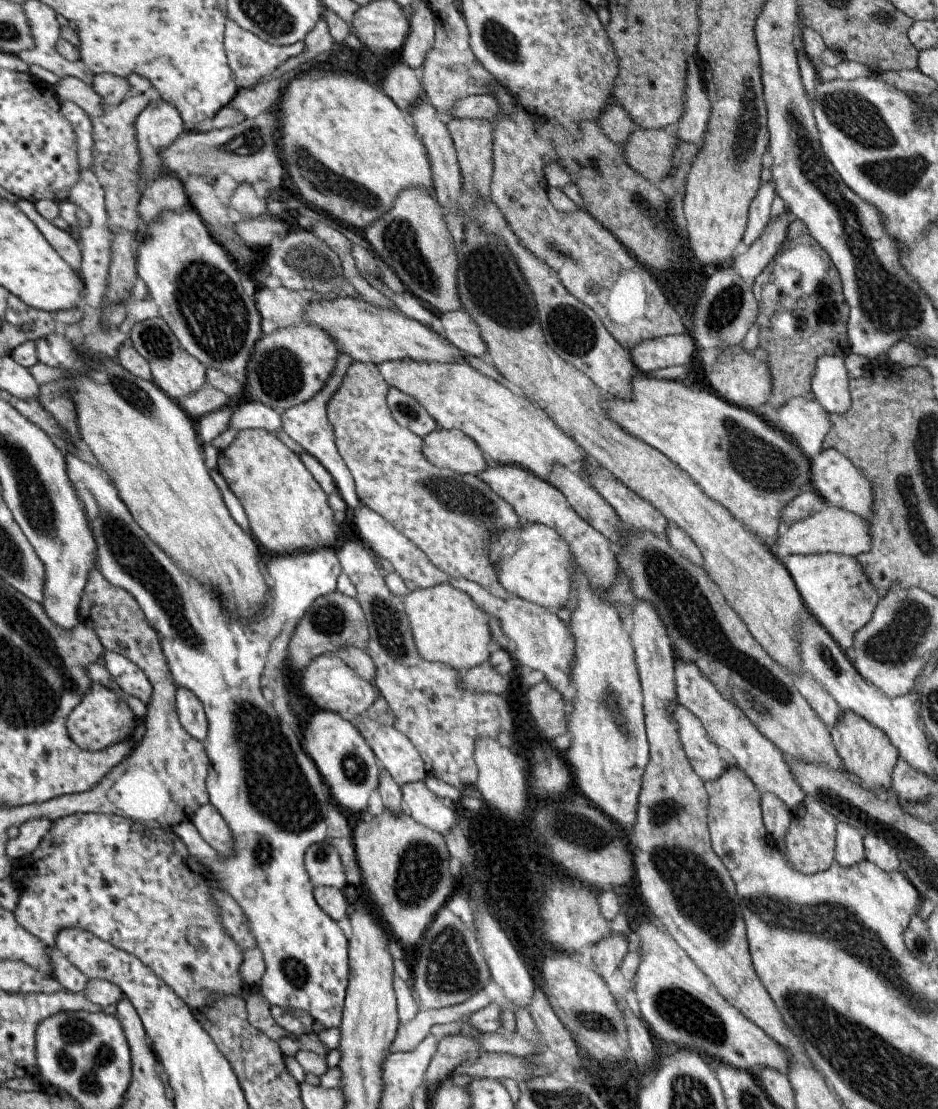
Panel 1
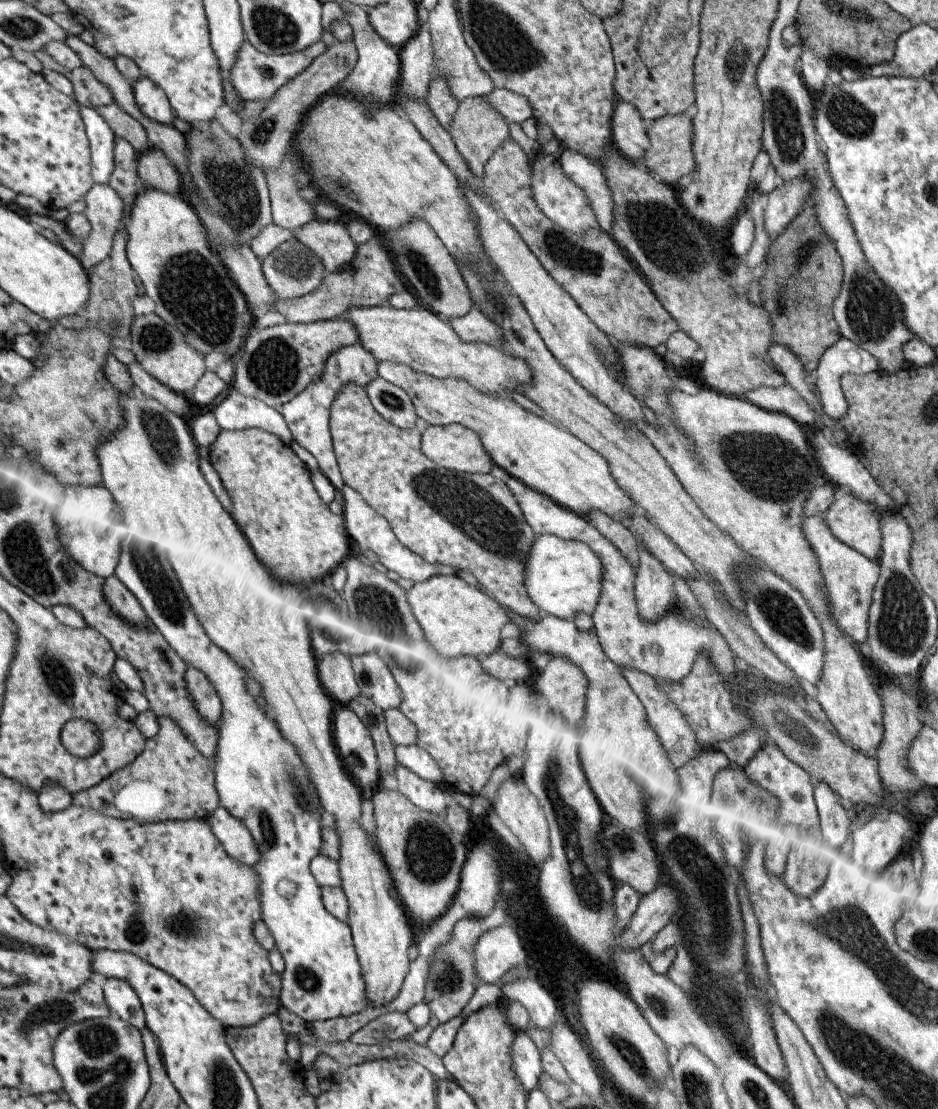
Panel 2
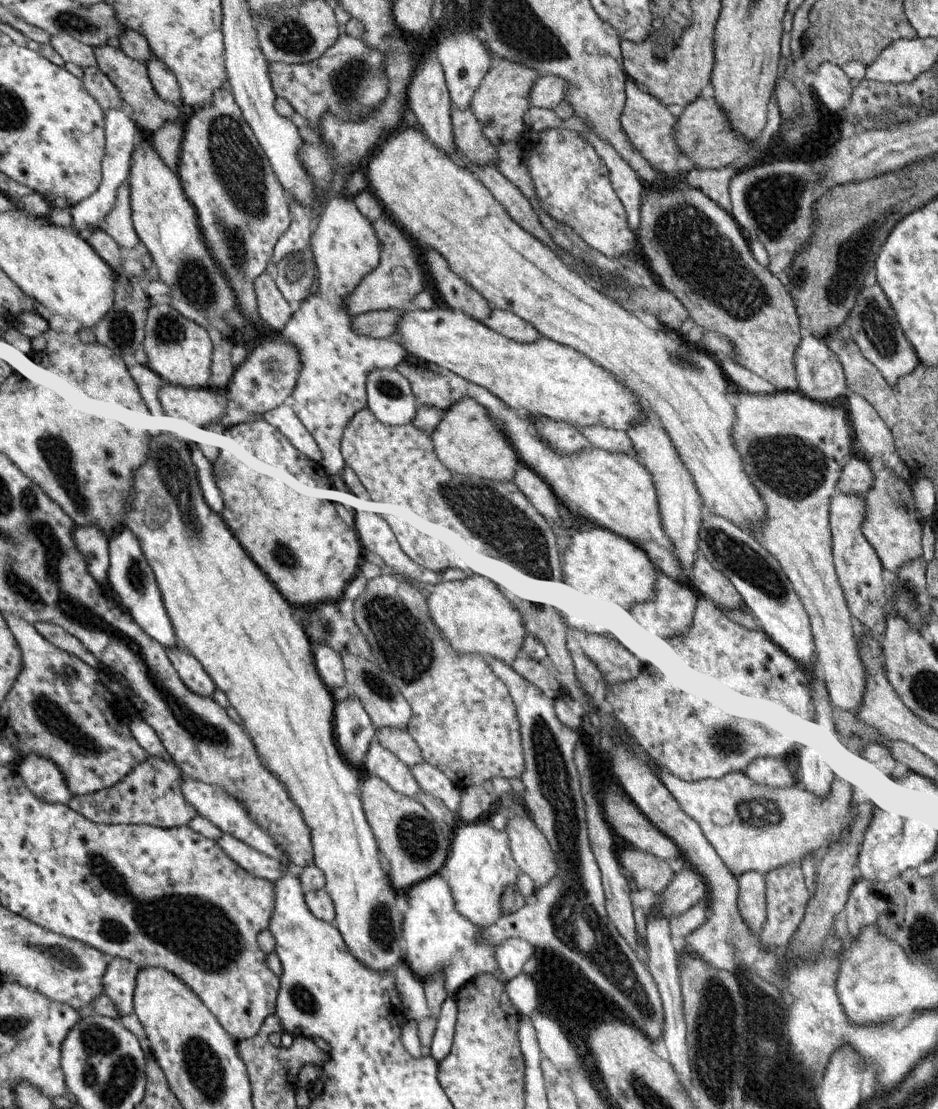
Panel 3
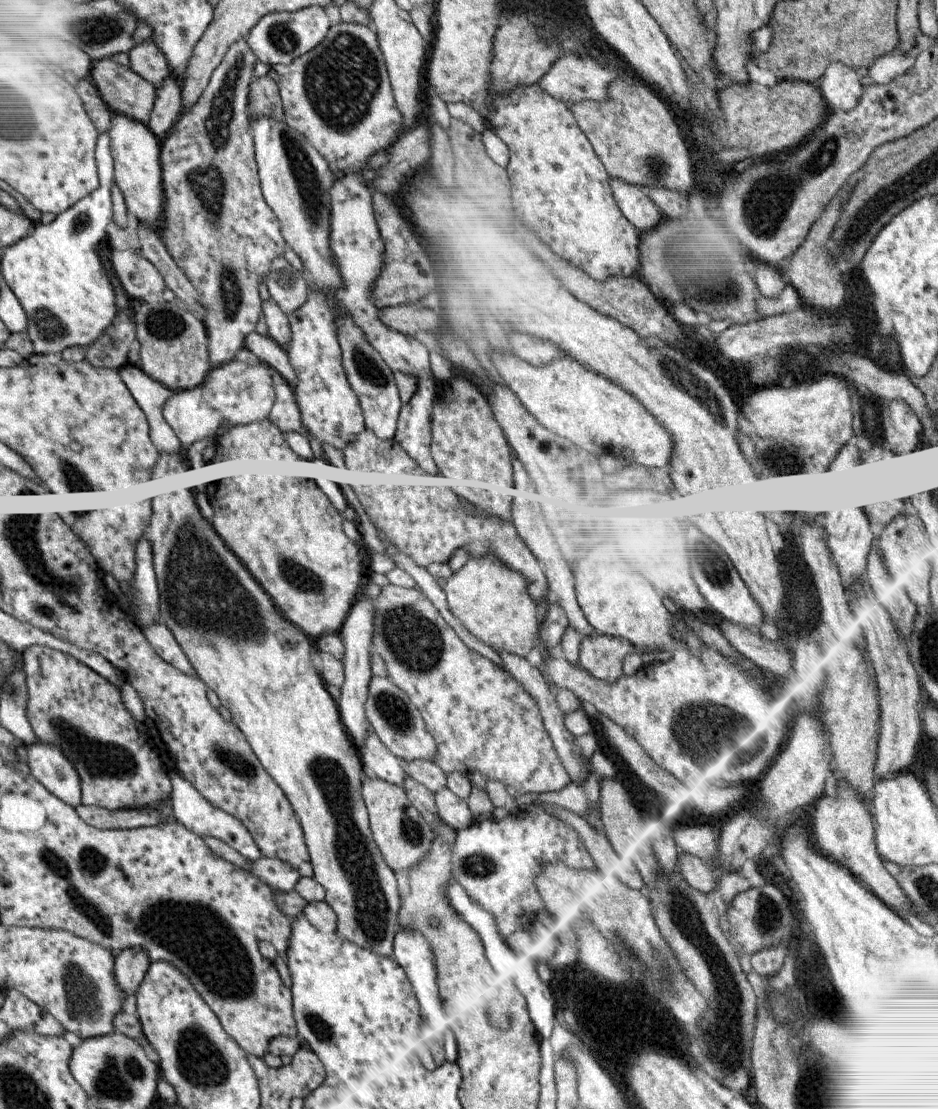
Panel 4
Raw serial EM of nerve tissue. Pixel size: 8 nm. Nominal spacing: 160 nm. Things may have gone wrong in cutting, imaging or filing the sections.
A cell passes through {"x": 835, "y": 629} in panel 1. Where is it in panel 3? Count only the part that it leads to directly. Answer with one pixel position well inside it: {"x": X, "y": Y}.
{"x": 855, "y": 561}

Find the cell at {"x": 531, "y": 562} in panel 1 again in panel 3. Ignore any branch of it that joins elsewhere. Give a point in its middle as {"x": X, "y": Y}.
{"x": 603, "y": 573}

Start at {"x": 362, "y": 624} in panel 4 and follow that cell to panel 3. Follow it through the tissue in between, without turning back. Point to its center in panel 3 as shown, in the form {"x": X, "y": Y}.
{"x": 355, "y": 732}

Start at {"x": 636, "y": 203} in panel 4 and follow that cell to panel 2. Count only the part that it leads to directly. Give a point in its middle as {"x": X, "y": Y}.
{"x": 581, "y": 169}

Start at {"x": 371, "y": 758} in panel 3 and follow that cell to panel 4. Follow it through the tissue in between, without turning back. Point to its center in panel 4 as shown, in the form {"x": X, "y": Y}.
{"x": 375, "y": 757}

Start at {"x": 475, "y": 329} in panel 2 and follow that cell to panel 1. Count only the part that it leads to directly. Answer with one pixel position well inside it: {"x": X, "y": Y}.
{"x": 459, "y": 327}

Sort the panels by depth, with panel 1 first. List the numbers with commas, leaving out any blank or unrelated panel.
1, 2, 3, 4

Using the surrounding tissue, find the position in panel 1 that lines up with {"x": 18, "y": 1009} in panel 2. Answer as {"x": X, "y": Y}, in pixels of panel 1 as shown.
{"x": 11, "y": 1006}

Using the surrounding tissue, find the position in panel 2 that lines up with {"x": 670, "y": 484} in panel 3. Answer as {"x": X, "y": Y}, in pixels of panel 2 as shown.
{"x": 658, "y": 491}

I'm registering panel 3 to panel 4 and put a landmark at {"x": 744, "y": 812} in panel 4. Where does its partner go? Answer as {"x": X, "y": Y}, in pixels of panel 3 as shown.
{"x": 735, "y": 816}

